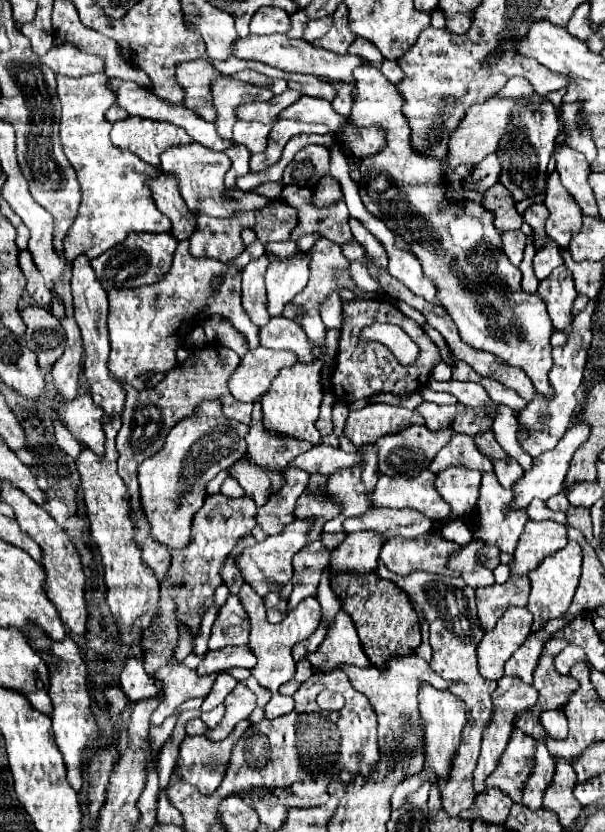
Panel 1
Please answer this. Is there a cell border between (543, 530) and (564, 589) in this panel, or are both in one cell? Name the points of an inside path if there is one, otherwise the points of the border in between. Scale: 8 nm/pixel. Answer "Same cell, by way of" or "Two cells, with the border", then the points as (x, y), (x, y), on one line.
Two cells, with the border (528, 576), (530, 571), (538, 568), (539, 564), (546, 557), (550, 557), (556, 551), (564, 549), (569, 542)

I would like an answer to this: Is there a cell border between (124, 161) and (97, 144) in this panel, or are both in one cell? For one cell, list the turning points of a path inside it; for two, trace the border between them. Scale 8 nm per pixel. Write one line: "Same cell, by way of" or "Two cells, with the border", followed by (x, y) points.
Same cell, by way of (109, 160)

